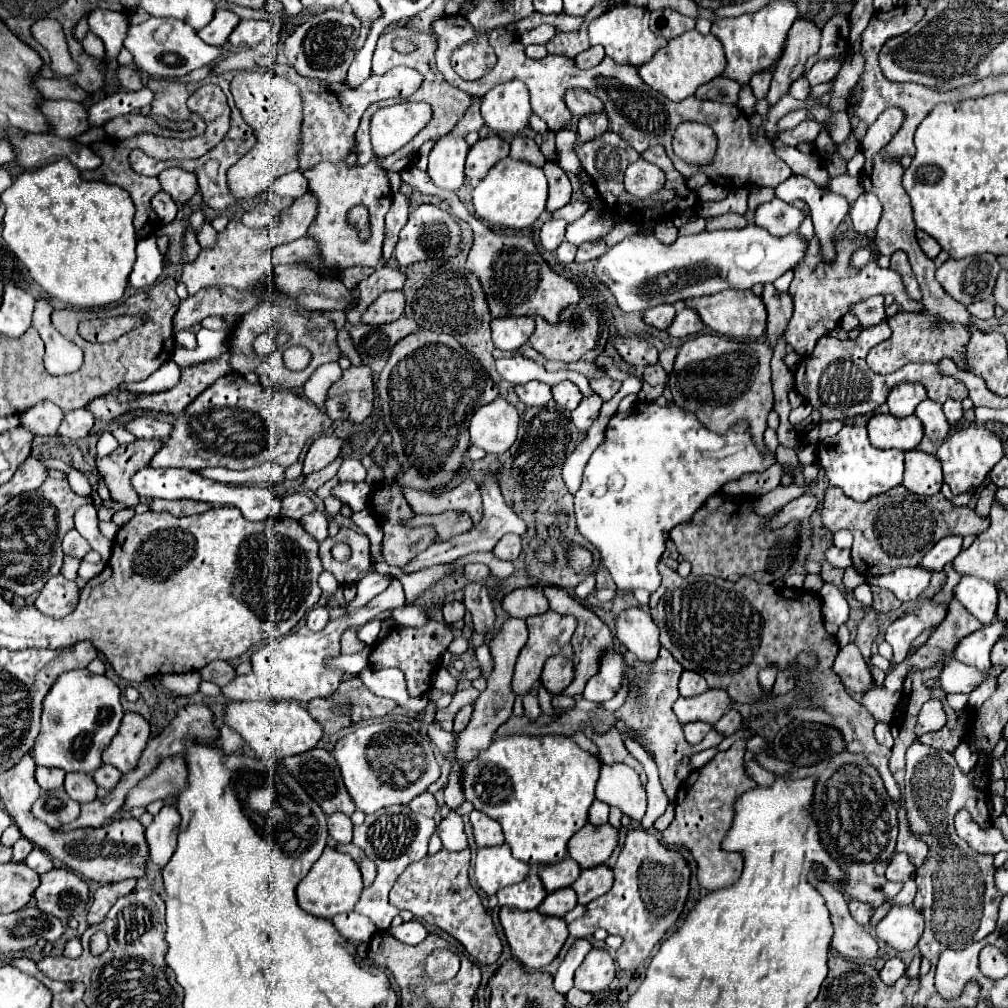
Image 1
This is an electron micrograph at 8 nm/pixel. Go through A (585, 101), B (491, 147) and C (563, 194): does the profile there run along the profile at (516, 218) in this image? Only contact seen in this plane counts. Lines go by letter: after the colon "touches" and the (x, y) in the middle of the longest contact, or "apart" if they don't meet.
A: apart
B: touches (492, 166)
C: touches (548, 187)

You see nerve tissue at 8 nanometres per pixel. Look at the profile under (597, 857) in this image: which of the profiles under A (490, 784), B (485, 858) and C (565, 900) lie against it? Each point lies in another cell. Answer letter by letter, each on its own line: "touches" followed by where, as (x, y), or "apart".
A: touches (571, 837)
B: apart
C: apart

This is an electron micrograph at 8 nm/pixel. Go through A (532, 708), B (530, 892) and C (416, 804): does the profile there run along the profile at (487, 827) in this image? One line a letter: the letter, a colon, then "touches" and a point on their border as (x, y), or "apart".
A: apart
B: apart
C: apart

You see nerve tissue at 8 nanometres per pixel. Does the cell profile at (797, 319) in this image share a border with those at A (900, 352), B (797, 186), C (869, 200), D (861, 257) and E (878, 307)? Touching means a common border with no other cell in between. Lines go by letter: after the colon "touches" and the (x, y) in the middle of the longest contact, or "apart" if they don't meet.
A: touches (911, 311)
B: touches (822, 250)
C: touches (863, 234)
D: touches (866, 262)
E: touches (864, 300)

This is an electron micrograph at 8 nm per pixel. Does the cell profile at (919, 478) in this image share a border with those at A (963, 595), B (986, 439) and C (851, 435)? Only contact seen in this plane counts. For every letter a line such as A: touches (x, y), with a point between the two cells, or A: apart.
A: apart
B: touches (940, 467)
C: touches (904, 467)

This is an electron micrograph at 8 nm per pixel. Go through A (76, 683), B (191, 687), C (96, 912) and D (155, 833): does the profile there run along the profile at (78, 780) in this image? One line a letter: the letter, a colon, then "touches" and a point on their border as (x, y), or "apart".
A: touches (79, 771)
B: apart
C: apart
D: apart

